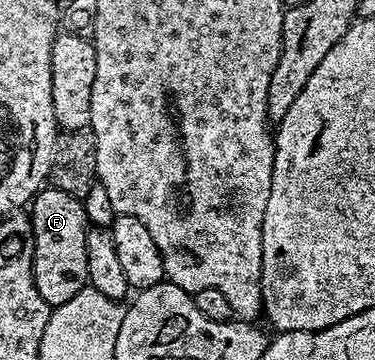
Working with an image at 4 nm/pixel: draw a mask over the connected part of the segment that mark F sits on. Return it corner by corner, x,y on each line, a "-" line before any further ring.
48,186
35,196
30,211
29,234
35,243
33,281
37,293
54,309
77,297
77,293
88,286
85,253
85,237
89,230
87,214
80,200
74,199
69,193
61,193
53,186

